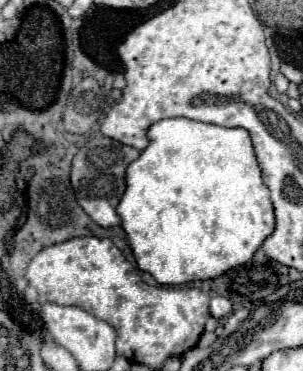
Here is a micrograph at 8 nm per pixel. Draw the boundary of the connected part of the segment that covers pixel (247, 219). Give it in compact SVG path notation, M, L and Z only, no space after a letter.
M167 118L149 128L149 138L151 138L151 144L127 168L127 190L117 206L117 212L123 220L123 230L127 232L127 238L129 238L129 244L133 248L139 268L149 272L159 284L177 286L177 284L185 284L185 282L193 282L193 280L217 278L231 268L247 264L253 258L255 250L263 244L263 240L275 228L275 216L273 216L273 204L269 200L269 188L263 184L261 168L257 164L249 132L243 128L223 128L223 126L205 124L205 122L197 122L197 120L189 120L189 118Z

